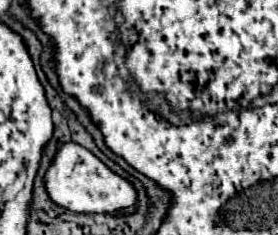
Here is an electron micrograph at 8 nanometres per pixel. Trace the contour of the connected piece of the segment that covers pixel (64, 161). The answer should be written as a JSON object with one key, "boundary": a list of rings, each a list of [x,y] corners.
{"boundary":[[[64,143],[58,147],[44,173],[44,187],[52,203],[76,213],[118,213],[120,209],[134,211],[136,207],[136,191],[132,185],[114,175],[96,155],[78,143]]]}

